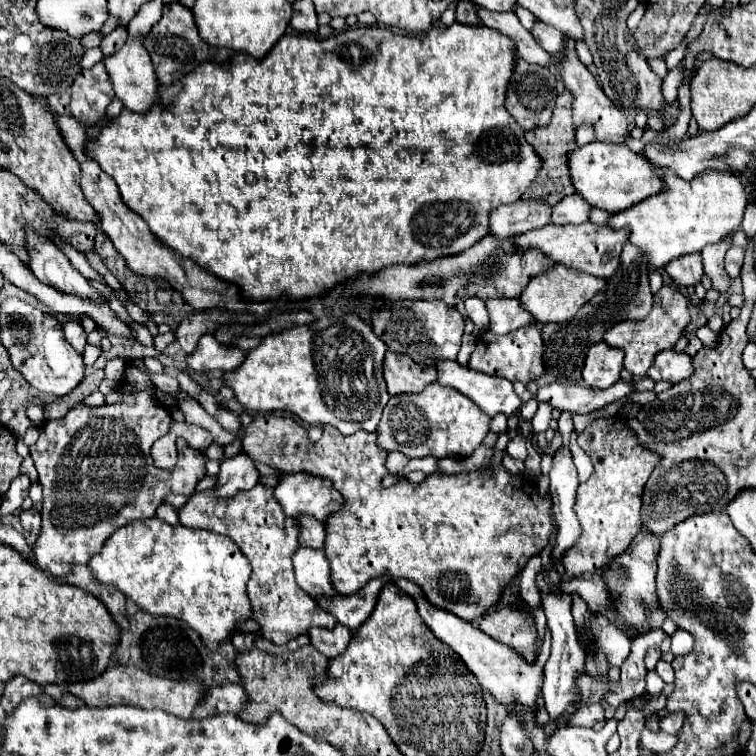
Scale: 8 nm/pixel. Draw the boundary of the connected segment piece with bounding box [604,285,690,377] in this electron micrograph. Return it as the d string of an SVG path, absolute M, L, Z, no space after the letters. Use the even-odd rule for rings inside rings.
M664 285L660 291L654 293L654 305L648 317L638 319L638 321L622 321L606 331L604 341L610 347L624 349L624 367L634 375L634 377L644 377L650 365L654 363L654 357L660 351L672 349L676 341L682 337L684 327L690 323L690 311L688 311L688 299L676 289Z

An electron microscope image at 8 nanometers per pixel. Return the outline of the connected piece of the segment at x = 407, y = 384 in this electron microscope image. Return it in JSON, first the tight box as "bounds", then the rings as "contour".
{"bounds":[384,351,436,395],"contour":[[[388,351],[384,359],[384,379],[390,395],[418,393],[436,381],[436,367],[420,365],[402,353]]]}

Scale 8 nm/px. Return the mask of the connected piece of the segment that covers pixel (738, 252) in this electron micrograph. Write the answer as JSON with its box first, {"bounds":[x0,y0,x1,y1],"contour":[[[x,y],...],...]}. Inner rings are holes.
{"bounds":[724,247,744,277],"contour":[[[730,247],[730,249],[726,251],[724,267],[726,267],[726,271],[728,271],[730,277],[738,277],[738,275],[740,275],[742,261],[744,261],[744,249],[740,249],[740,247]]]}

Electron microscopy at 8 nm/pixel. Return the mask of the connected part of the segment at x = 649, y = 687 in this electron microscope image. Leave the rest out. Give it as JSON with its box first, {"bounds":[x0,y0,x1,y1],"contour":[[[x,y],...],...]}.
{"bounds":[646,671,664,693],"contour":[[[648,671],[646,673],[646,691],[648,693],[660,693],[664,687],[664,681],[658,677],[656,671]]]}

